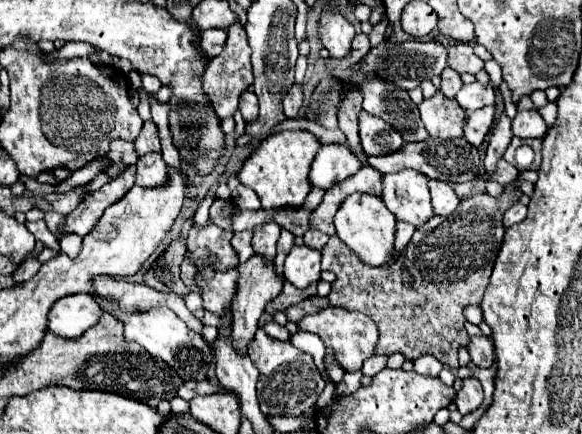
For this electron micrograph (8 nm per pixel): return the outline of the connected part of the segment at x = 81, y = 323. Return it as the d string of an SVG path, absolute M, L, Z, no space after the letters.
M77 293L59 299L49 313L49 331L59 337L81 337L97 325L103 311L91 293Z

